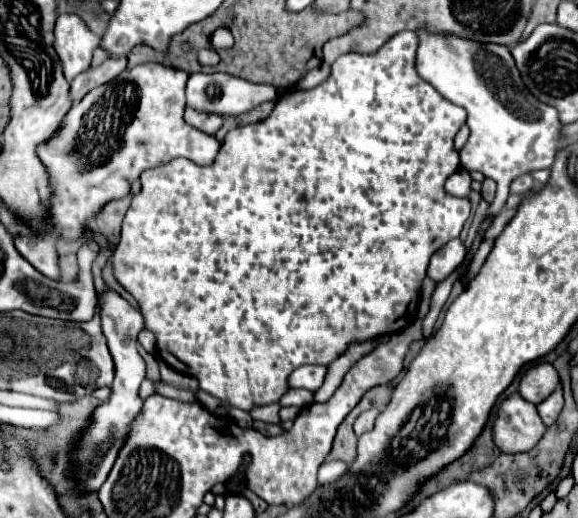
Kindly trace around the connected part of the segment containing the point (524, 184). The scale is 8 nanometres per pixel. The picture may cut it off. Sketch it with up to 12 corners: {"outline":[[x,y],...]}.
{"outline":[[530,174],[512,182],[512,194],[524,194],[532,188],[534,178]]}

